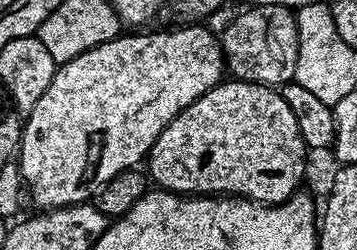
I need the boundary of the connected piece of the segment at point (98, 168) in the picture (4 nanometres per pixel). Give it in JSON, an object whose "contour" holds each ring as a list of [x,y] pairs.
{"contour":[[[185,23],[182,29],[165,29],[162,33],[145,33],[149,31],[133,31],[130,37],[118,35],[107,43],[99,43],[99,47],[91,47],[91,51],[83,51],[83,55],[75,55],[66,65],[58,65],[51,84],[47,91],[43,91],[39,103],[31,107],[31,111],[24,118],[21,130],[21,144],[19,146],[19,172],[24,188],[27,190],[27,197],[33,200],[34,210],[48,211],[51,209],[62,209],[68,205],[83,205],[92,202],[101,188],[115,175],[123,171],[140,166],[149,156],[149,150],[164,128],[177,115],[179,115],[189,104],[195,103],[205,93],[211,91],[223,81],[226,76],[226,64],[224,51],[221,49],[221,42],[218,34],[204,29],[201,23]]]}

